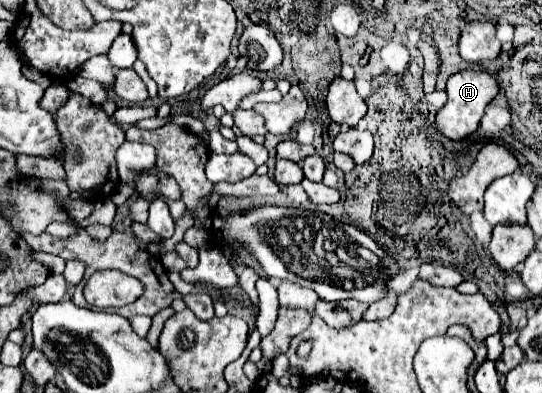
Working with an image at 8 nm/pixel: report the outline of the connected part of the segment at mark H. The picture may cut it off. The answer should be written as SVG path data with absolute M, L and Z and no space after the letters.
M458 71L458 73L454 73L446 83L448 101L436 115L438 131L450 139L464 139L466 135L474 133L478 129L478 123L484 115L486 105L496 97L498 89L500 87L498 87L496 77L486 71Z

